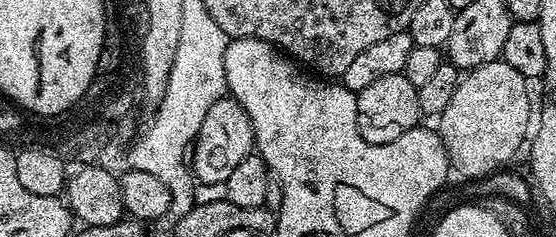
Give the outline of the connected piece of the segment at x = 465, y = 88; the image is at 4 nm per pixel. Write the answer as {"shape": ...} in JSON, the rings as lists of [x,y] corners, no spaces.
{"shape":[[[505,60],[487,62],[466,71],[457,83],[455,94],[439,117],[439,135],[449,155],[449,167],[466,181],[489,176],[504,169],[517,151],[522,151],[531,132],[529,88],[525,77]]]}

